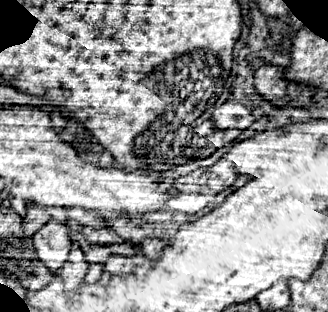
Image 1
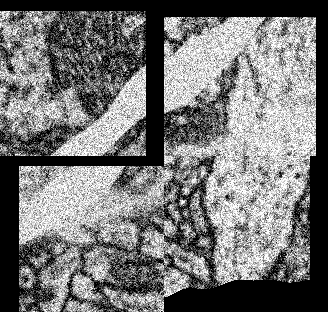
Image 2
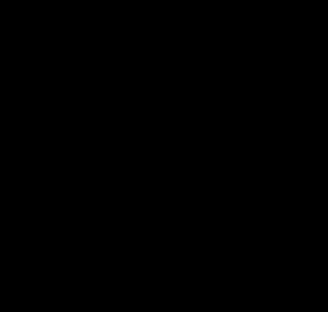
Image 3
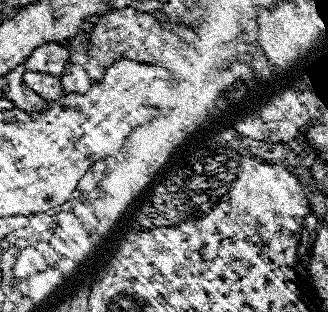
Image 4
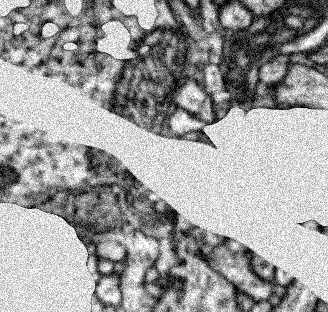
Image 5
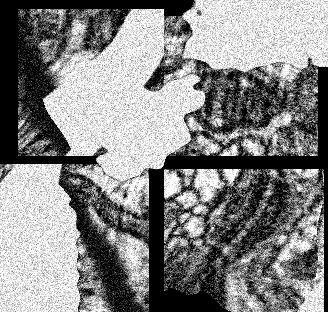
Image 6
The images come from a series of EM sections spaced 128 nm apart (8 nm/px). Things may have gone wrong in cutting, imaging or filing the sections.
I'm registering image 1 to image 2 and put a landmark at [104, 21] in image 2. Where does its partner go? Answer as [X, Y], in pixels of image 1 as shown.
[201, 93]

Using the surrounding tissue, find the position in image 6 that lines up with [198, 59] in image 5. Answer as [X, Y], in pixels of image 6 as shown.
[75, 170]

